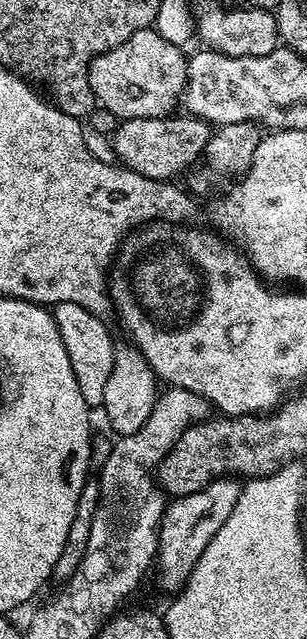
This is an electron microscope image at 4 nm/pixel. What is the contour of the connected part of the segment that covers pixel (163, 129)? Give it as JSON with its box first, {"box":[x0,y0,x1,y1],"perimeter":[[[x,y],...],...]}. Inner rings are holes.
{"box":[111,114,211,181],"perimeter":[[[170,114],[155,118],[125,118],[111,137],[113,152],[124,167],[152,180],[172,181],[188,164],[200,161],[211,135],[211,125],[200,116]]]}

